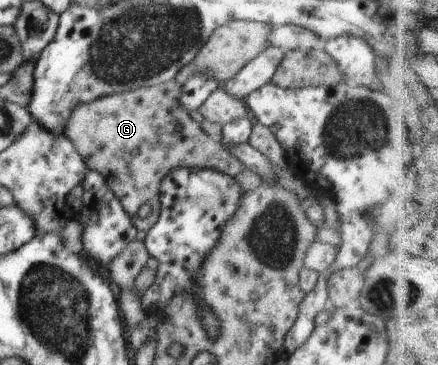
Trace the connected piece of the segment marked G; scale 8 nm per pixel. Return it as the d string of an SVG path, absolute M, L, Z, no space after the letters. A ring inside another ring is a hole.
M172 78L158 86L142 86L128 92L106 95L94 102L78 105L65 127L65 136L73 142L75 150L83 156L87 168L96 169L103 175L108 188L119 197L125 211L133 218L138 231L146 232L157 223L161 209L159 184L172 169L178 167L216 169L234 178L246 168L236 156L220 144L218 139L208 136L202 131L200 125L190 118L189 112L179 101L182 87L182 84ZM143 204L150 204L152 212L150 216L140 220L136 212Z

